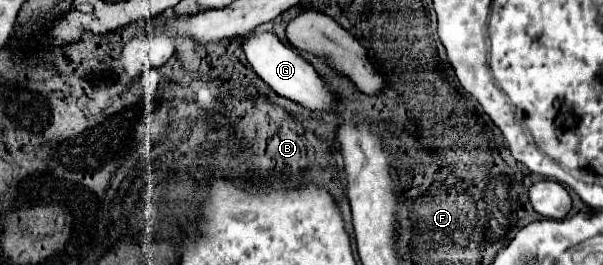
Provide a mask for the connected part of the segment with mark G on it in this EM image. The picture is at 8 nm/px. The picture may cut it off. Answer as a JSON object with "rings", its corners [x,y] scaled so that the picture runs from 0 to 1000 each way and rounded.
{"rings":[[[420,113],[416,128],[400,143],[400,181],[413,226],[413,242],[420,249],[420,264],[463,355],[473,362],[486,385],[496,385],[499,400],[512,408],[512,415],[546,415],[556,408],[552,385],[552,355],[546,347],[546,332],[539,325],[539,309],[532,302],[532,287],[522,272],[522,257],[486,181],[476,174],[473,158],[466,158],[453,121],[433,121],[433,113]]]}

